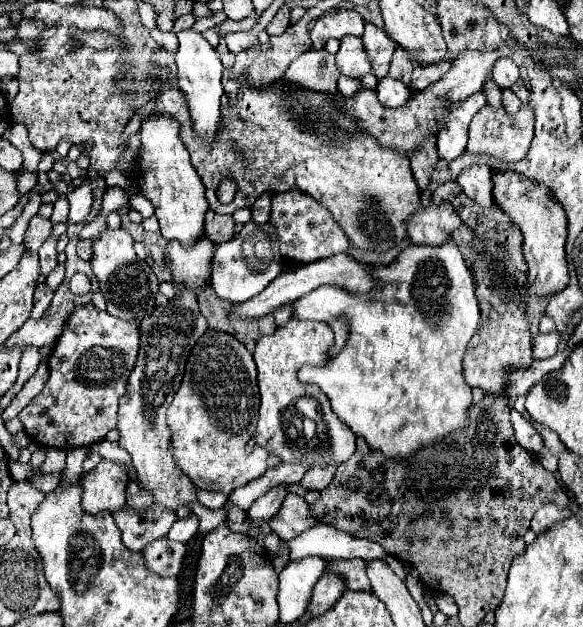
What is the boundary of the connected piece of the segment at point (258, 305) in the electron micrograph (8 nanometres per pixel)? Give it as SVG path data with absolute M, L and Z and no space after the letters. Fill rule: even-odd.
M339 253L339 255L331 255L327 259L319 259L315 263L307 263L297 267L297 271L283 271L279 277L275 277L275 281L271 281L271 285L261 291L259 295L251 297L245 303L239 303L233 307L233 317L241 317L241 319L257 319L257 317L265 317L269 313L273 313L275 309L289 305L291 301L307 295L309 291L321 287L321 285L339 285L345 291L351 293L369 293L377 283L371 277L371 265L357 261L355 257L347 255L347 253Z

